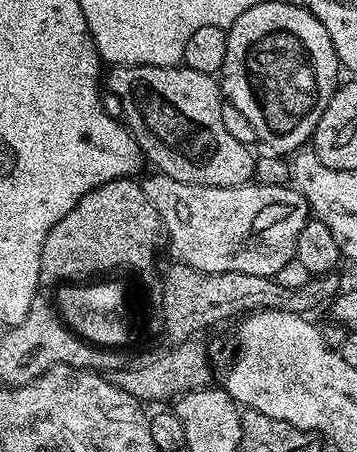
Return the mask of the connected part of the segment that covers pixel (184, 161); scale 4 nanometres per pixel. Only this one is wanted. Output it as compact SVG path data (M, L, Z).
M184 64L176 66L110 66L108 73L104 78L104 86L107 91L110 90L118 97L118 102L122 105L121 117L124 119L124 125L130 131L130 135L136 140L136 144L142 149L142 157L151 167L157 168L161 173L172 176L172 180L180 180L184 184L193 186L211 186L212 188L236 188L237 186L247 185L254 178L255 155L250 155L251 147L236 140L231 133L226 132L221 115L221 106L224 101L222 87L219 79L213 74L196 72Z

